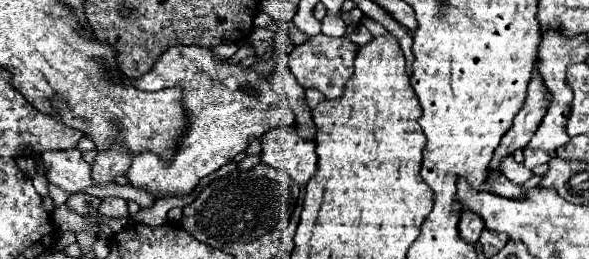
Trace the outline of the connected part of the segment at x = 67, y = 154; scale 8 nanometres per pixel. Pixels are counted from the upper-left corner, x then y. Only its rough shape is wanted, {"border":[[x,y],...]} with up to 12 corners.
{"border":[[77,148],[43,152],[47,180],[77,194],[93,186]]}

